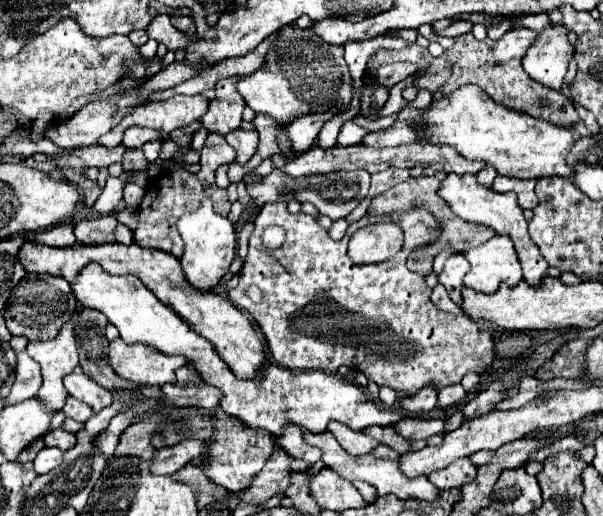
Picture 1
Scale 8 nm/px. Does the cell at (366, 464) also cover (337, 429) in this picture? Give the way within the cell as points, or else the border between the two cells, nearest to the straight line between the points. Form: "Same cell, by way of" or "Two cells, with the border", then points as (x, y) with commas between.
Two cells, with the border (327, 430), (332, 433), (336, 441), (348, 453), (355, 456), (372, 453), (381, 444)

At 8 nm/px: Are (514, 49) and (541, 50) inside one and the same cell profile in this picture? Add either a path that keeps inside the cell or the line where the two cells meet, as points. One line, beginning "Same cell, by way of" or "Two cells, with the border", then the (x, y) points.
Two cells, with the border (537, 32), (536, 41), (534, 41), (532, 48), (528, 49), (528, 52), (522, 59), (524, 71), (535, 82), (560, 91)

